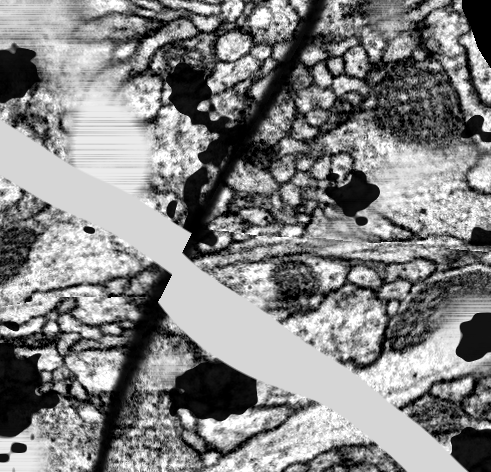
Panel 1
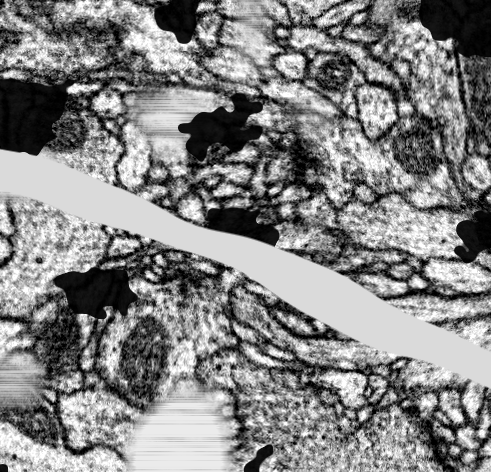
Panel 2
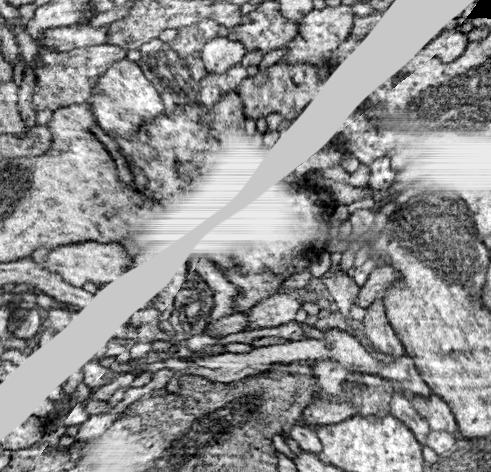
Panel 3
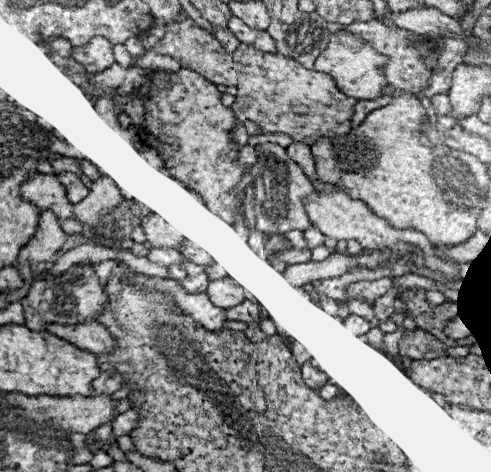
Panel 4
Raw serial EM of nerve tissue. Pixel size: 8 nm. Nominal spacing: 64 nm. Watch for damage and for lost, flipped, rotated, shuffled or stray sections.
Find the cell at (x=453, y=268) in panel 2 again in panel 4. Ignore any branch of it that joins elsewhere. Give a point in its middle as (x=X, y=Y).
(x=335, y=214)

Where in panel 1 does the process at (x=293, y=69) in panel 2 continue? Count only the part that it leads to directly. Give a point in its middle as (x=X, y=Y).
(x=230, y=46)

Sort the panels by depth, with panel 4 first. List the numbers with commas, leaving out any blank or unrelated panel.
4, 3, 1, 2

